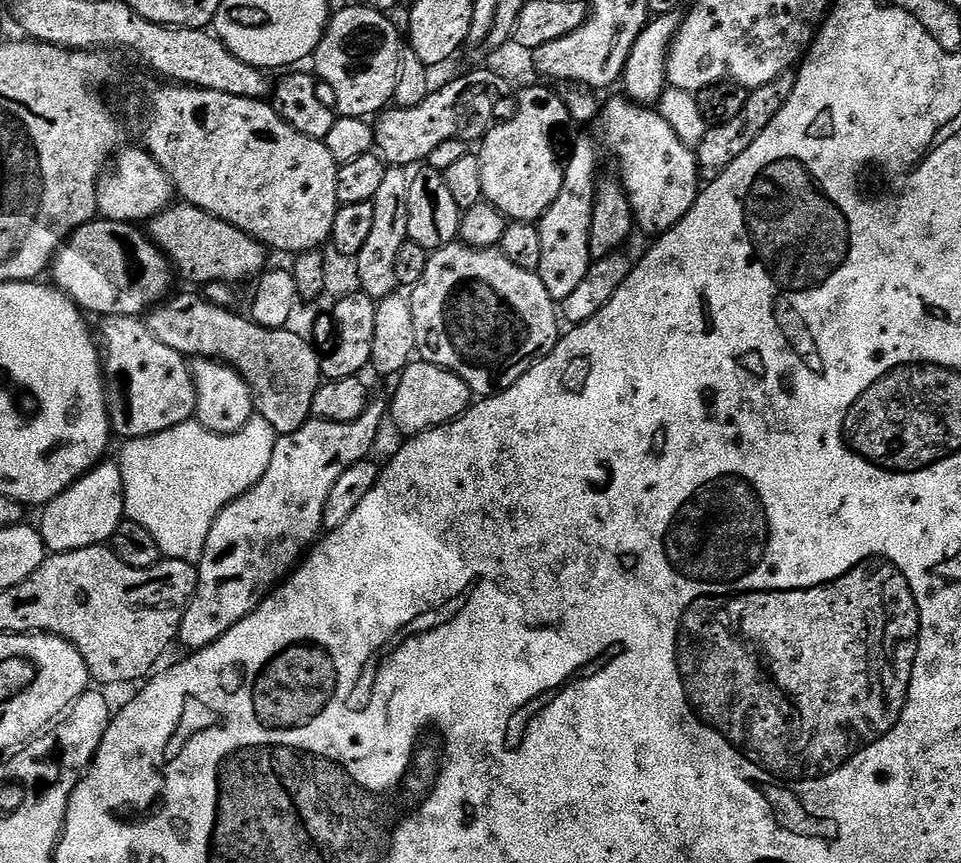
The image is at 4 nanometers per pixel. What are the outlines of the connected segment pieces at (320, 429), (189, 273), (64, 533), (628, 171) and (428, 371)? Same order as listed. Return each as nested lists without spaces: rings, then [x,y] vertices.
[[[372,402],[357,420],[349,424],[312,418],[298,430],[277,439],[266,474],[258,478],[249,492],[226,505],[222,514],[218,514],[214,526],[210,526],[210,538],[206,538],[204,553],[198,565],[196,592],[180,623],[178,640],[181,645],[184,643],[188,650],[195,650],[210,646],[222,638],[230,626],[250,615],[265,596],[277,587],[278,582],[283,581],[299,565],[305,553],[322,535],[326,498],[330,498],[334,482],[338,482],[342,470],[350,470],[354,462],[369,459],[371,452],[368,451],[376,444],[376,435],[380,432],[383,420],[385,423],[385,405],[383,408]]]
[[[173,203],[164,212],[158,213],[147,225],[147,235],[160,251],[168,257],[173,269],[192,284],[232,284],[234,280],[259,277],[269,267],[269,249],[254,239],[249,232],[211,216],[206,210],[192,204]]]
[[[101,462],[78,479],[58,498],[43,507],[38,531],[49,553],[73,552],[111,541],[114,530],[124,519],[124,483],[117,463]]]
[[[627,98],[619,99],[612,100],[609,104],[607,101],[601,107],[598,117],[600,136],[604,139],[605,146],[616,155],[616,160],[620,163],[618,179],[628,191],[632,215],[636,217],[639,231],[652,232],[651,234],[668,232],[678,222],[682,222],[682,218],[686,218],[690,206],[694,206],[694,202],[700,197],[702,181],[695,151],[684,144],[682,138],[674,134],[674,130],[670,130],[670,122],[666,122],[666,118],[662,118],[659,111],[648,106],[633,104]]]
[[[419,358],[413,359],[400,373],[395,384],[396,393],[392,396],[392,408],[390,404],[390,424],[392,420],[393,426],[404,438],[417,436],[426,430],[458,419],[468,411],[474,400],[474,394],[468,389],[463,378],[454,375],[449,368],[439,368]]]

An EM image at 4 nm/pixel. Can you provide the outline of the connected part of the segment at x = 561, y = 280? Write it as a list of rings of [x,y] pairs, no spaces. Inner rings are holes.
[[[584,140],[572,152],[568,164],[562,168],[562,190],[558,198],[544,212],[538,221],[538,227],[542,234],[542,262],[538,269],[538,275],[542,286],[550,294],[550,298],[562,302],[570,298],[570,294],[577,288],[578,282],[586,278],[588,265],[592,263],[590,246],[590,218],[594,206],[594,194],[596,193],[596,148],[590,141]]]

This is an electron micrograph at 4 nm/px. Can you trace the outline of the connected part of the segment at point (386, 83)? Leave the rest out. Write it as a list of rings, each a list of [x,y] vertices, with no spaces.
[[[356,2],[353,8],[340,8],[331,13],[326,30],[318,42],[314,53],[316,60],[315,75],[322,81],[323,87],[332,91],[331,103],[340,116],[350,118],[372,118],[384,111],[394,101],[394,86],[398,86],[402,32],[391,24],[389,17],[373,8],[365,8]]]

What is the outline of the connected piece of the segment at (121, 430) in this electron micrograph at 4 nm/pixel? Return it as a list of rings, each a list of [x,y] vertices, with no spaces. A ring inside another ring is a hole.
[[[106,316],[99,324],[98,347],[108,389],[108,416],[117,437],[146,438],[195,417],[196,383],[189,357],[158,342],[141,317]]]

